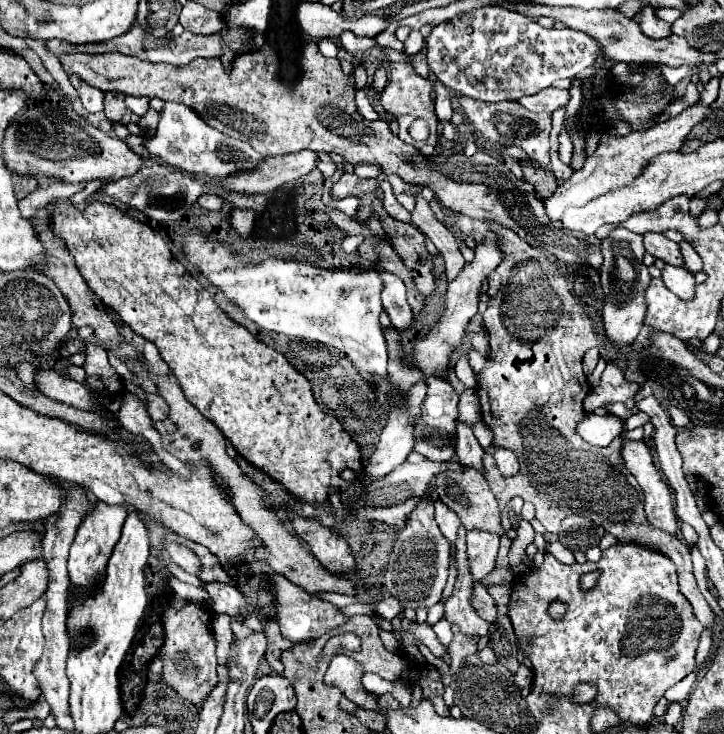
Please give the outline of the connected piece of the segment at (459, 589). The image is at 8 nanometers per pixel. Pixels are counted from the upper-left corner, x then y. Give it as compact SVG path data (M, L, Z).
M462 527L458 531L458 539L454 541L456 545L456 559L458 559L458 581L454 587L452 597L446 601L446 621L450 625L456 625L460 633L466 637L484 637L488 633L490 623L478 617L478 613L470 605L472 597L472 579L468 571L468 555L466 555L466 529Z

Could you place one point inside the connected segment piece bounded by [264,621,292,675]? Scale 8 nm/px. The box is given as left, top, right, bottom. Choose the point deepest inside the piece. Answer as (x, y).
(276, 643)

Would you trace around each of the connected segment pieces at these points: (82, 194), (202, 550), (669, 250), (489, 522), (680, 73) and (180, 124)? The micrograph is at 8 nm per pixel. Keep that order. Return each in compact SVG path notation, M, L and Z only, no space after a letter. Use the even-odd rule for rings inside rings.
M90 181L90 183L86 183L86 187L84 187L82 191L78 191L76 195L70 197L70 203L72 203L74 207L78 207L78 209L84 209L86 203L88 203L88 199L90 199L90 195L92 195L94 189L98 189L100 185L102 185L102 181Z
M192 543L190 549L192 549L192 551L198 555L198 559L200 559L202 569L200 569L200 573L198 573L196 577L202 581L202 585L208 585L208 583L214 583L214 581L224 581L224 583L230 583L230 585L234 583L234 581L222 571L222 567L218 565L218 559L216 559L210 551L206 551L206 547Z
M646 233L644 235L644 245L646 245L648 253L652 253L654 257L658 257L658 259L670 263L670 265L676 265L676 267L684 265L680 245L670 241L666 235L662 235L662 233Z
M468 469L462 473L462 475L456 475L456 473L444 473L444 475L438 475L434 479L434 493L438 499L442 499L460 519L462 519L462 525L470 531L470 529L478 529L478 531L490 531L490 533L496 533L500 537L508 537L510 541L516 539L516 531L514 529L504 529L502 523L500 523L500 517L502 517L502 511L498 509L498 501L496 497L492 495L486 479L482 477L482 473L478 475L478 471L474 469Z
M653 63L652 65L662 71L662 74L664 75L664 77L666 77L667 82L672 86L676 85L684 77L693 75L696 69L695 67L693 68L686 66L679 68L670 68L659 63Z
M166 103L164 111L160 113L158 131L154 137L144 141L144 147L148 149L150 157L158 159L160 163L172 165L188 173L206 175L212 179L226 179L238 173L254 171L266 159L264 155L256 153L248 141L240 141L212 129L206 121L194 115L190 107L178 103Z

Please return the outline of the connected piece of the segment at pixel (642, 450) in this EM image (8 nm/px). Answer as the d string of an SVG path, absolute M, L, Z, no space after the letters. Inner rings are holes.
M624 439L624 461L628 471L638 479L638 483L644 489L646 497L646 519L652 523L652 527L666 531L668 535L678 535L678 517L674 511L674 495L668 487L664 475L656 469L654 457L644 441L626 441Z

